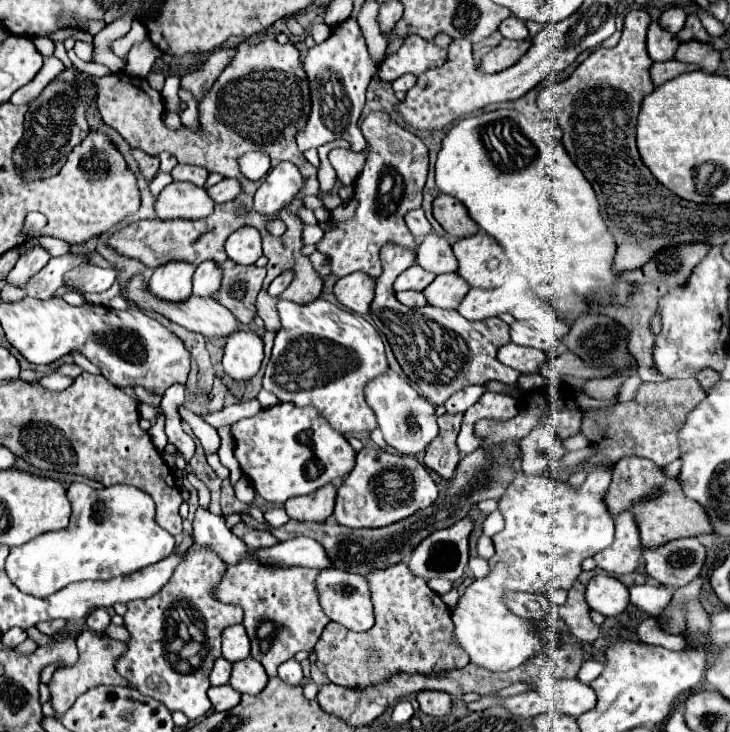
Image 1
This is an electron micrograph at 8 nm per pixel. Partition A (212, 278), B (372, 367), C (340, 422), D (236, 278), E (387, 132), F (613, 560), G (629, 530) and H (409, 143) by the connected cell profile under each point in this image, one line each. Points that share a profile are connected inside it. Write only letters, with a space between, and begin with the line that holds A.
A
B C
D
E H
F G

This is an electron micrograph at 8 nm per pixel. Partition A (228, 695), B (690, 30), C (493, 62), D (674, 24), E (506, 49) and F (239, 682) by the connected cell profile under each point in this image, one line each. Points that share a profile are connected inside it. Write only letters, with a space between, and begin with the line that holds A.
A
B
C E
D
F

